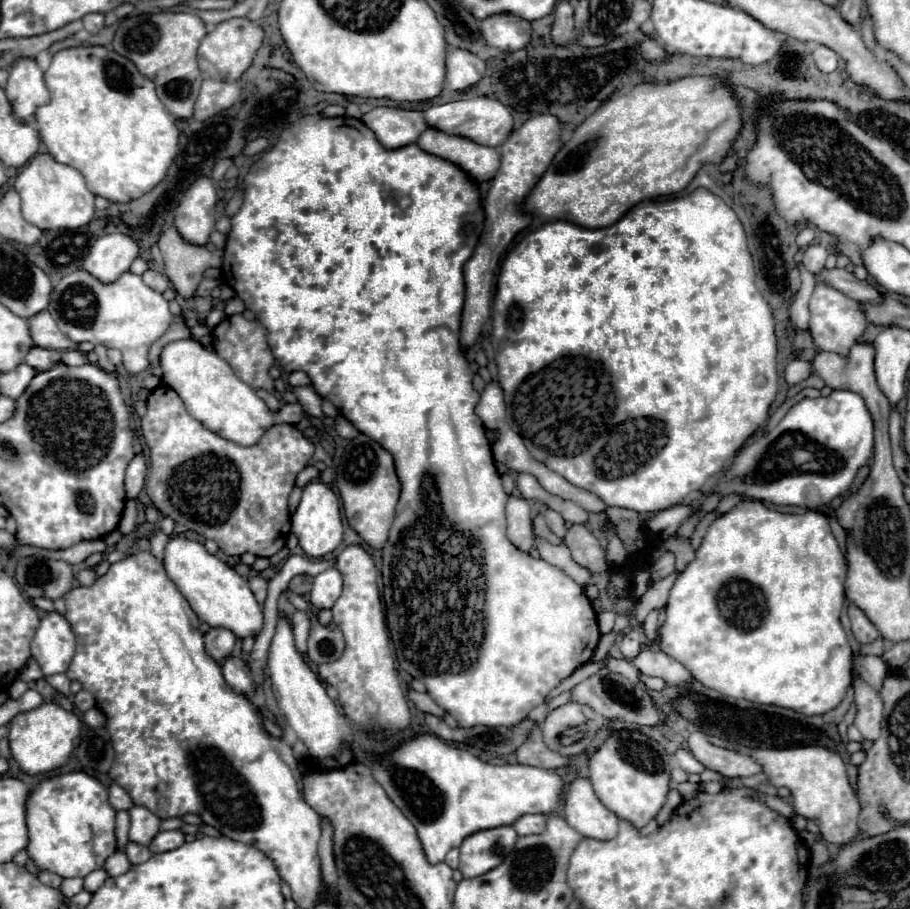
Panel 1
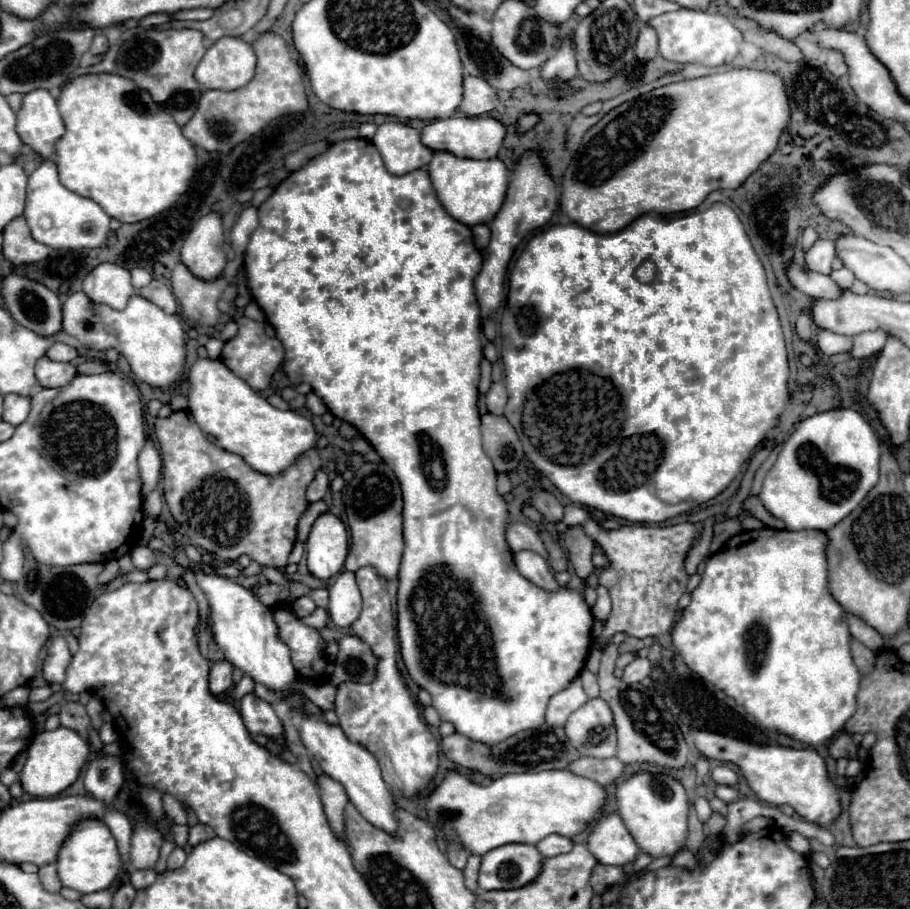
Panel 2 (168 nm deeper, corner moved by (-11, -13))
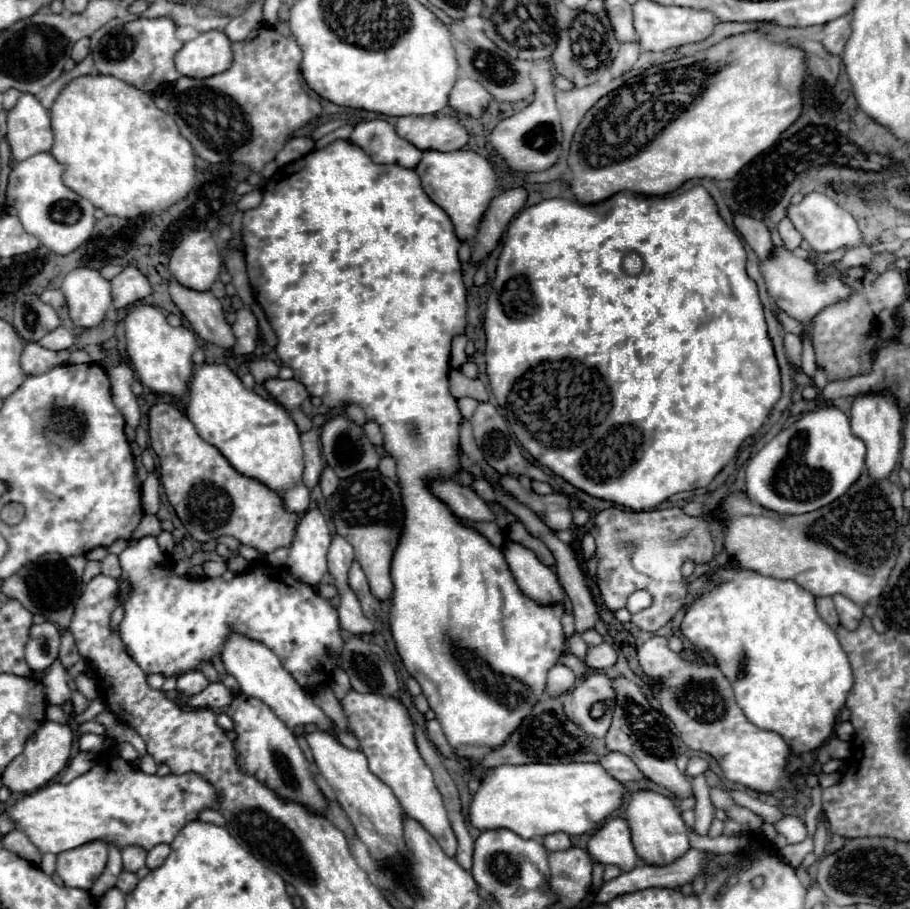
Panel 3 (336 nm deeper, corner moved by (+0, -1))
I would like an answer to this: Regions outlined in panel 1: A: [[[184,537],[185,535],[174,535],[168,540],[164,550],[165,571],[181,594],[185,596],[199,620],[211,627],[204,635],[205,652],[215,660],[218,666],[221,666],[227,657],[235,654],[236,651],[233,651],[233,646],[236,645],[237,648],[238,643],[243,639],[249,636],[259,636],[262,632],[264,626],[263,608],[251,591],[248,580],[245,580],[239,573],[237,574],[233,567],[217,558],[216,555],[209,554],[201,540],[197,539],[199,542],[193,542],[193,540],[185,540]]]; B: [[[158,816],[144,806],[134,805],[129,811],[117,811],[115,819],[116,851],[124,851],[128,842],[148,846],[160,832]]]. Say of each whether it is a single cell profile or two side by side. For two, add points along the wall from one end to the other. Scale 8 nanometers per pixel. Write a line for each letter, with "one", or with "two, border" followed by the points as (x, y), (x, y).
A: two, border (211, 627), (224, 627), (228, 629), (238, 642)
B: two, border (128, 811), (127, 839), (129, 841)

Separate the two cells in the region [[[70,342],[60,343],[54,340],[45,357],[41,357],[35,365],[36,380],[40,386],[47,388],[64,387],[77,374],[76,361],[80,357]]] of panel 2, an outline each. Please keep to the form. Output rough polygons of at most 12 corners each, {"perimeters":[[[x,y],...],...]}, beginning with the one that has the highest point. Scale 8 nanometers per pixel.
{"perimeters":[[[54,340],[45,355],[51,361],[76,362],[80,357],[70,342]],[[41,357],[36,380],[45,388],[64,387],[76,374],[76,362]]]}

